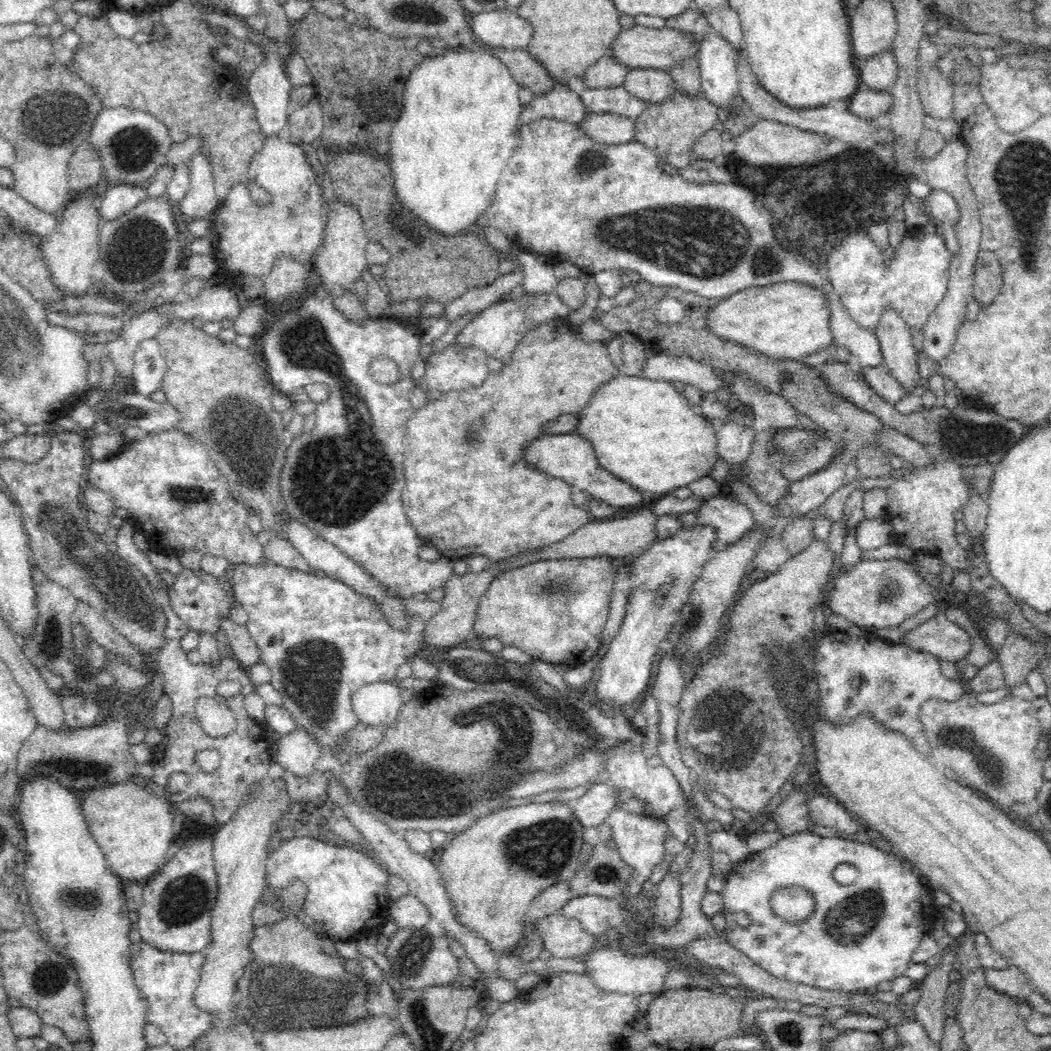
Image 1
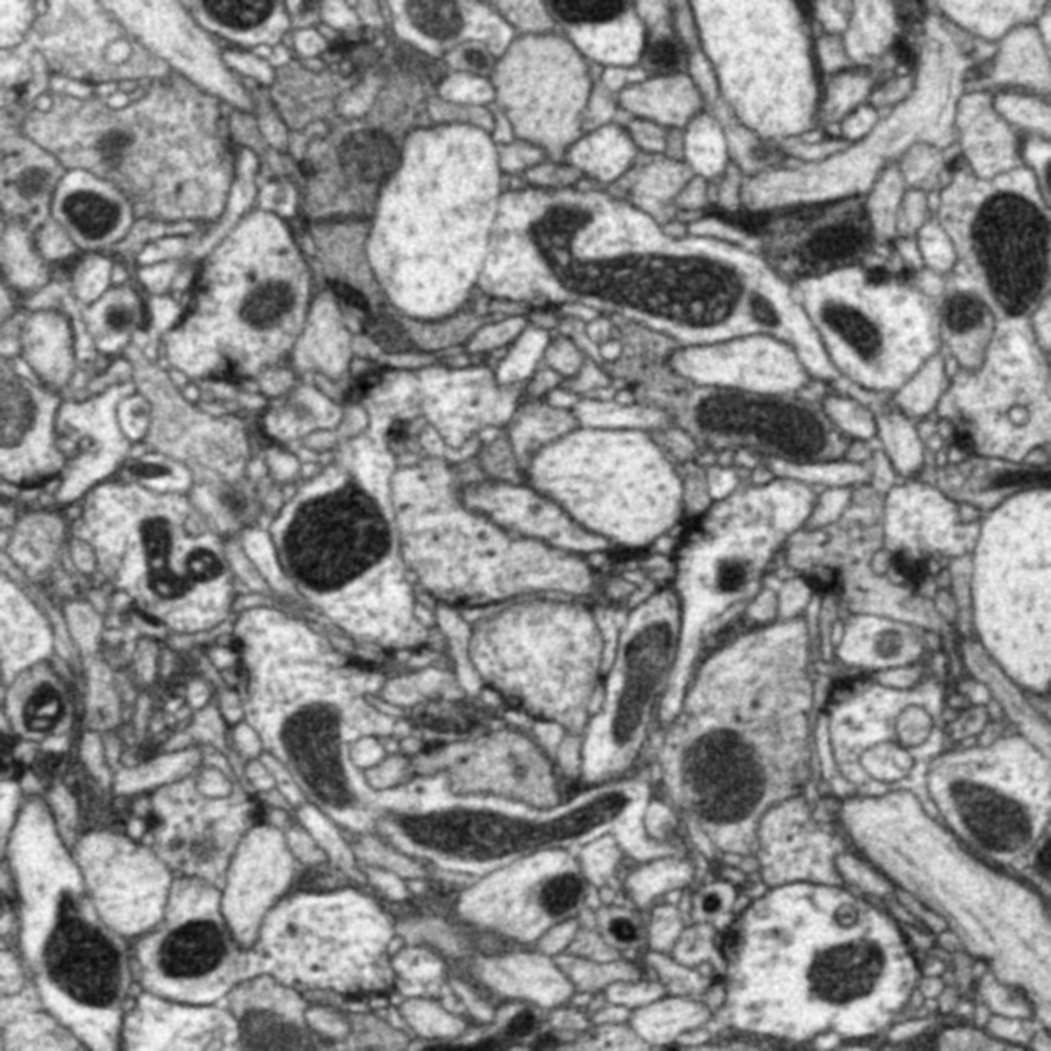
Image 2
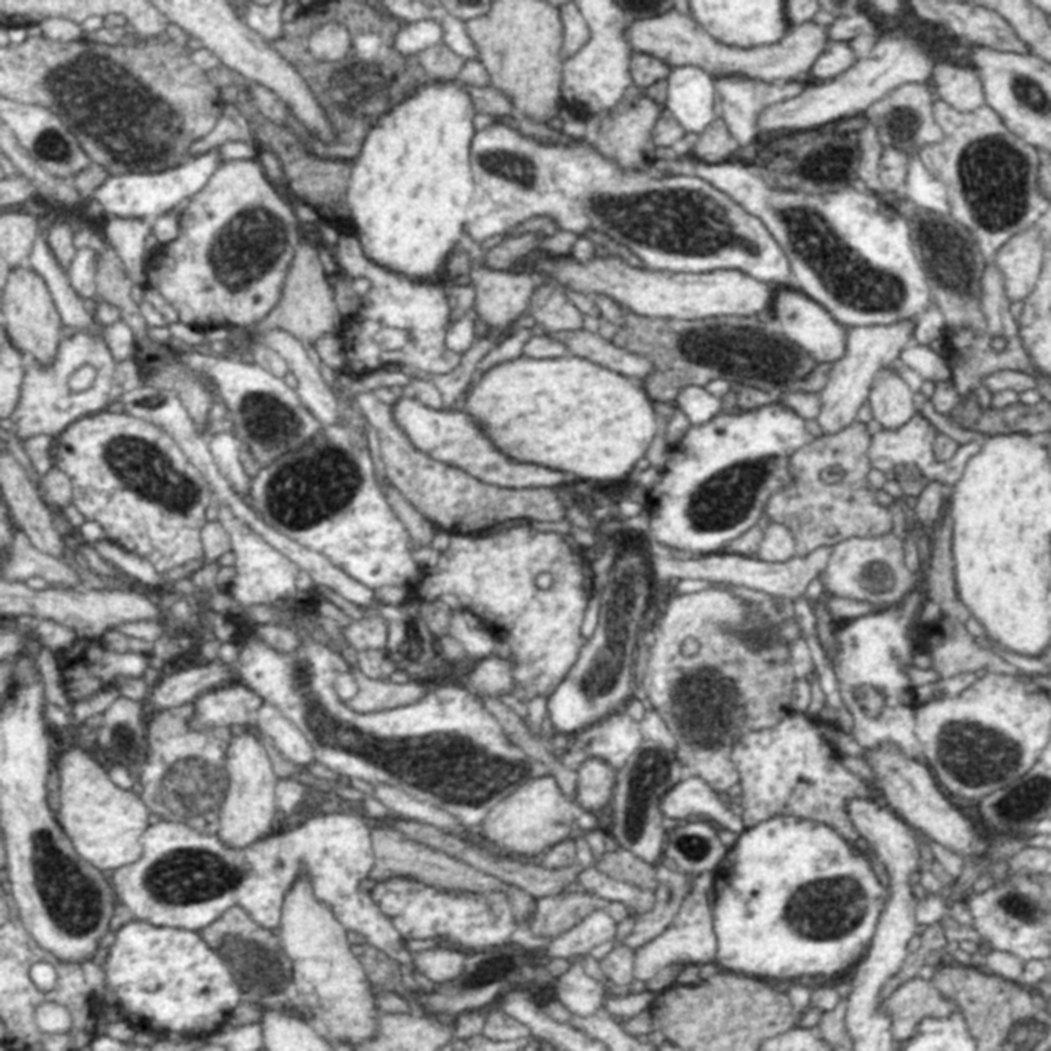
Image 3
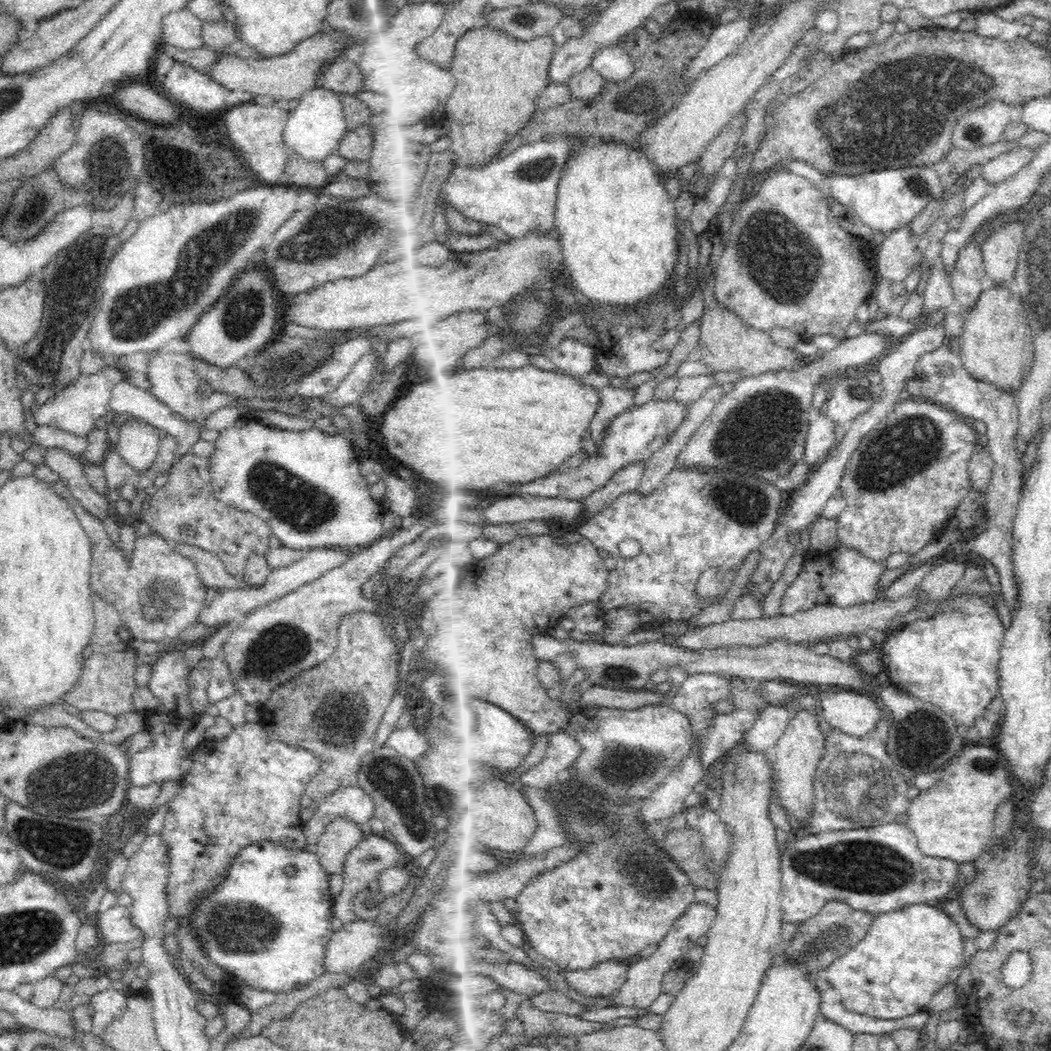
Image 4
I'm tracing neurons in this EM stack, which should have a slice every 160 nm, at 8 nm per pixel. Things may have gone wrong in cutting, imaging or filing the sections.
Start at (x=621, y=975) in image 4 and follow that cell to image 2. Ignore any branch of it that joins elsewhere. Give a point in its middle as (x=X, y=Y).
(x=426, y=1016)

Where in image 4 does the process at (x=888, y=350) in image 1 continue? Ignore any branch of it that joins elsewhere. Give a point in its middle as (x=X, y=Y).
(x=138, y=441)

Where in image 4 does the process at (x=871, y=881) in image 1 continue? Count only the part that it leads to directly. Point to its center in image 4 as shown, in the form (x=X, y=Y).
(x=268, y=930)

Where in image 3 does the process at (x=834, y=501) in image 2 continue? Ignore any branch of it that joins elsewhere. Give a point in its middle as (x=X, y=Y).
(x=868, y=350)

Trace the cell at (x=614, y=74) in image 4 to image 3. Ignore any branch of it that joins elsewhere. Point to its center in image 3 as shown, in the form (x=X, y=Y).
(x=412, y=39)

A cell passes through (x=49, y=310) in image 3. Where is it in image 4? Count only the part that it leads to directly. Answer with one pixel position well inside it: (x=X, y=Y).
(x=996, y=344)

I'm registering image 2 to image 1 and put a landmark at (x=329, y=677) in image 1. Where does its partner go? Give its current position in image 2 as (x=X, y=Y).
(x=321, y=730)

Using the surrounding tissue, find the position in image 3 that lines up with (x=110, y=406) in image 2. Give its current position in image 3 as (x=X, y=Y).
(x=89, y=338)

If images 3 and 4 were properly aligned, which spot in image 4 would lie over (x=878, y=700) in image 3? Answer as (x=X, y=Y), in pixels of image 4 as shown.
(x=170, y=716)

